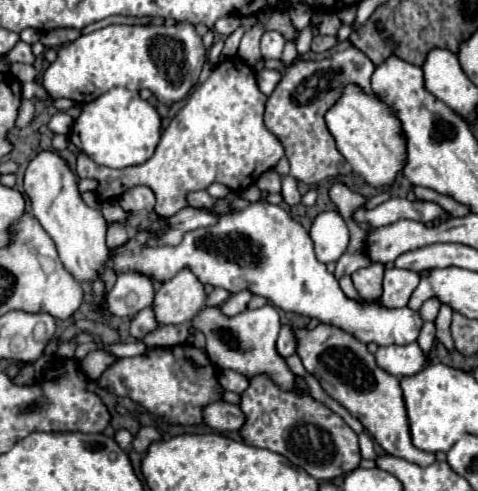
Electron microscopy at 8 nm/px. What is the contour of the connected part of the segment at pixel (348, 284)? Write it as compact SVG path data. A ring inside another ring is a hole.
M343 276L342 280L339 280L339 286L348 298L354 298L354 300L358 300L358 302L366 302L364 298L358 298L358 292L354 290L354 285L350 276Z

